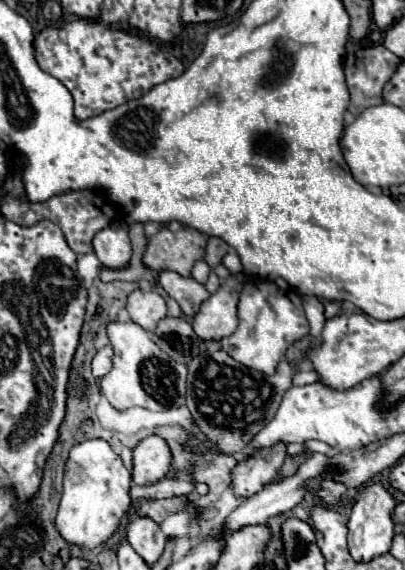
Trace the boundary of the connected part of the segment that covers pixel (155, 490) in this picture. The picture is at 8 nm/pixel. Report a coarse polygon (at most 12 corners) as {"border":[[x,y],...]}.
{"border":[[165,478],[151,486],[131,486],[129,496],[171,498],[195,492],[195,482]]}

